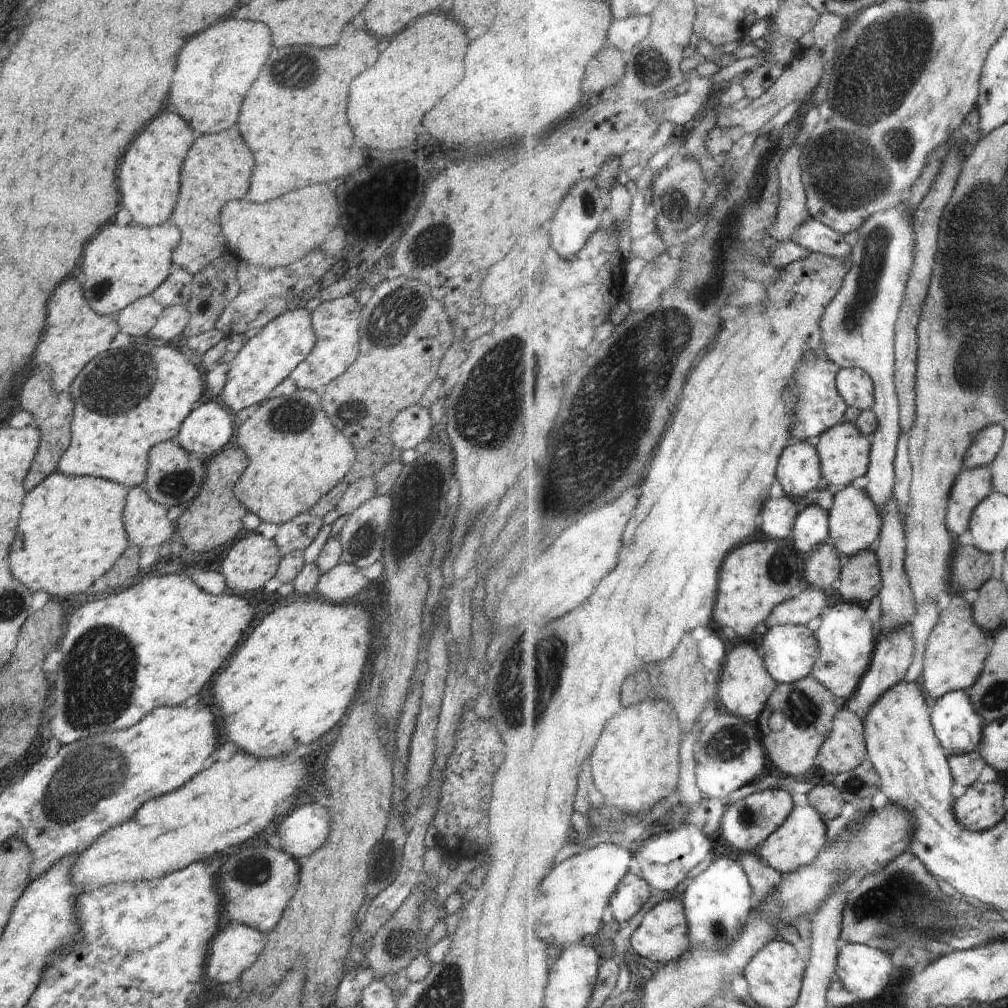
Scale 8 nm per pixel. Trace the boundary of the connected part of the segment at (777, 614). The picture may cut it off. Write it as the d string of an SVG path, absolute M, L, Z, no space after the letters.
M810 586L784 602L774 610L772 618L776 618L776 624L810 624L812 618L822 617L824 609L828 607L830 592Z

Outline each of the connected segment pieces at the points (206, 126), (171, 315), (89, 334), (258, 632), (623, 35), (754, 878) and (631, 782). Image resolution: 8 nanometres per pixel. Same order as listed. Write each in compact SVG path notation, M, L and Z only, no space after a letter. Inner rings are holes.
M226 18L194 36L178 54L168 100L176 114L198 135L216 134L232 128L250 84L272 52L270 30L262 22Z
M176 304L164 308L162 316L147 335L150 341L178 344L190 320L190 310L187 304Z
M64 280L54 290L48 302L47 316L46 328L31 360L40 368L47 367L51 371L51 386L54 391L67 393L82 368L110 349L111 342L119 333L117 318L114 315L96 314L88 306L85 295L82 294L82 284L78 280Z
M294 594L294 596L280 608L276 608L272 614L268 614L264 617L261 622L254 625L254 630L247 633L248 638L244 644L240 644L236 648L236 652L232 654L230 658L230 664L228 668L224 668L222 672L218 672L214 676L214 684L212 684L212 694L214 694L214 702L218 704L220 708L220 714L224 720L222 722L222 734L224 734L224 742L233 744L237 747L238 751L243 754L248 754L249 756L254 756L254 758L277 758L278 756L284 754L290 754L292 750L298 752L302 750L302 746L318 740L322 734L326 734L330 728L334 728L338 724L338 720L342 718L342 714L346 712L356 688L359 688L362 679L362 673L364 670L364 665L370 662L368 654L370 650L370 634L368 634L368 624L370 624L370 616L364 608L360 606L352 606L352 604L346 603L332 603L326 600L320 599L318 596L314 595L312 597L300 596Z
M632 16L626 20L616 20L614 30L610 30L610 44L624 52L632 52L644 38L648 38L650 28L653 28L650 16Z
M758 851L742 853L740 862L749 874L750 882L753 883L754 898L757 898L759 903L770 900L774 890L782 886L785 875L764 860Z
M648 700L626 708L614 722L610 722L592 758L596 784L606 794L606 802L626 812L642 812L652 810L666 796L678 794L676 790L682 770L680 748L682 730L678 714L674 720L674 708L668 702Z

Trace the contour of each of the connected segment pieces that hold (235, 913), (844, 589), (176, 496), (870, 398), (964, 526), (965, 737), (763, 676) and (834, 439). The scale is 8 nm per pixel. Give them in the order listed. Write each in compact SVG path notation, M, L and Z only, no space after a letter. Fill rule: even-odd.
M240 846L238 852L226 858L218 872L218 890L230 920L252 926L264 934L272 930L298 888L298 870L300 866L296 859L287 852L270 846Z
M876 548L845 559L839 593L848 603L867 606L884 590L882 566Z
M175 440L155 445L148 454L148 467L142 485L148 497L169 510L173 506L186 507L200 493L204 485L206 463L202 456L190 453Z
M844 367L838 373L837 384L849 406L866 411L877 405L877 383L866 369Z
M992 466L966 467L957 478L949 506L949 528L955 536L971 530L974 512L994 493Z
M958 690L939 698L932 714L938 738L947 751L954 754L980 751L987 724L978 714L969 691Z
M749 640L748 644L740 644L728 655L728 662L722 674L717 698L723 706L723 710L728 710L742 718L751 718L752 721L757 721L759 716L769 708L770 698L774 696L779 685L778 680L770 674L769 667L766 666L766 660L760 650L752 648Z
M844 422L827 430L816 441L818 452L822 458L822 470L825 478L838 486L850 486L856 478L867 476L872 464L873 440L870 436L862 434L857 424Z

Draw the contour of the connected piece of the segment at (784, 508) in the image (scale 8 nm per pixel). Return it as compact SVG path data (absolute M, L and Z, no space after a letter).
M790 495L774 498L766 504L766 510L762 512L762 530L772 540L784 540L795 532L798 517L798 506Z

